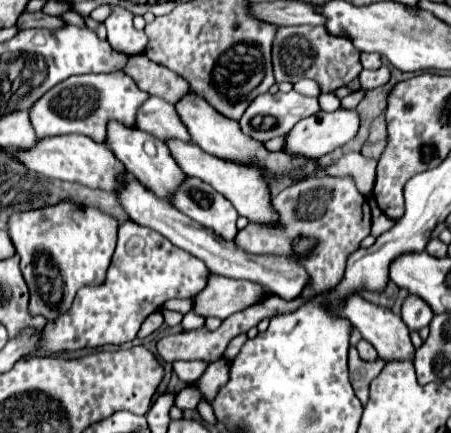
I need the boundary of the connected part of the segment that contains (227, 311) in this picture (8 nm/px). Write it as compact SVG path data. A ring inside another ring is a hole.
M209 274L207 286L193 298L193 312L205 318L215 316L225 320L227 316L261 302L267 294L267 288L261 288L249 280L233 280Z

